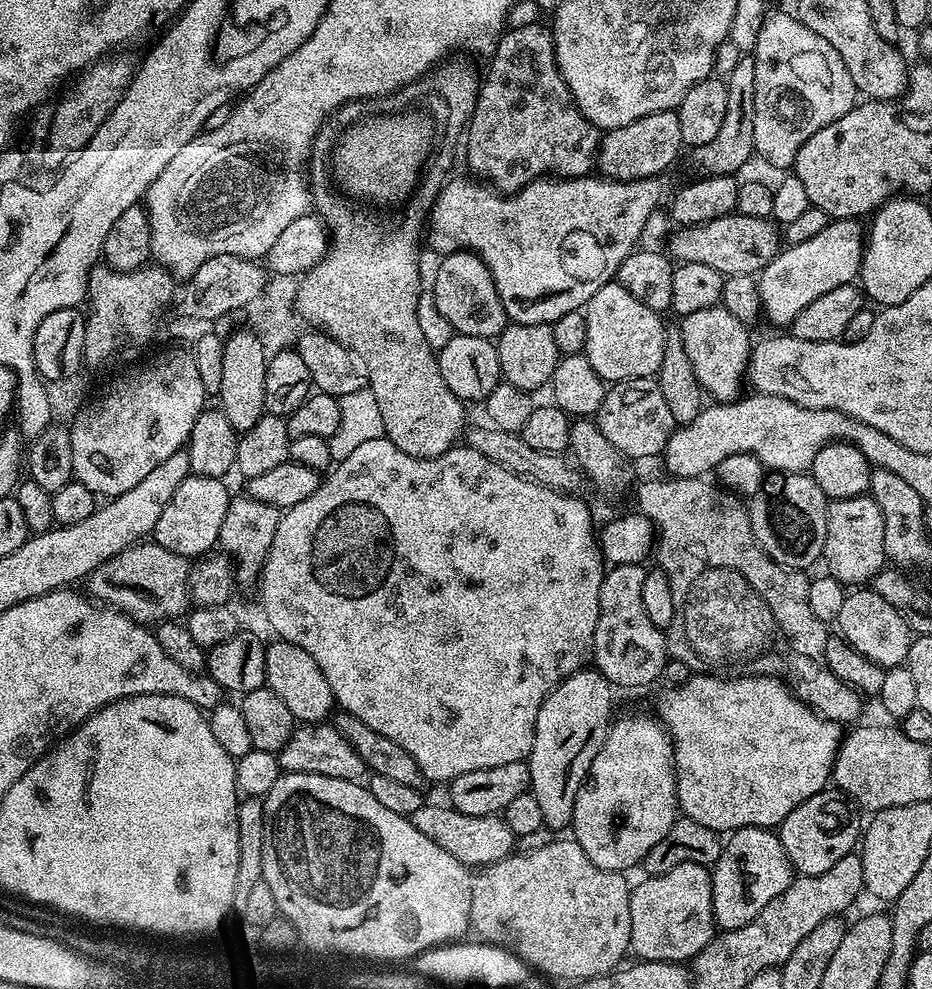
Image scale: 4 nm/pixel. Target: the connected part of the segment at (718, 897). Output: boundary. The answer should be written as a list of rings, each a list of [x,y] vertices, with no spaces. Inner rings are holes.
[[[737,828],[723,841],[711,874],[716,926],[726,932],[749,924],[794,879],[792,863],[786,850],[782,850],[779,835],[767,828]]]

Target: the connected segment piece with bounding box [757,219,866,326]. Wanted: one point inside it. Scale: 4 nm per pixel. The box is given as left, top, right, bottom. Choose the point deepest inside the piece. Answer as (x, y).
(800, 272)

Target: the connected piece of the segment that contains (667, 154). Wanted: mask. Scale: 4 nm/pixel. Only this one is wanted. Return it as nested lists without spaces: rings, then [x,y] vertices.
[[[675,110],[655,112],[630,122],[630,126],[607,129],[600,140],[598,168],[609,180],[651,180],[666,171],[680,151],[682,130],[678,127],[678,114]]]

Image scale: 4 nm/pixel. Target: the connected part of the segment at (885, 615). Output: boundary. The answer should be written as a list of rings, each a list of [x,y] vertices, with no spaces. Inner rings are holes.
[[[860,586],[848,592],[846,602],[842,602],[842,611],[838,614],[834,624],[835,627],[840,627],[837,628],[839,635],[843,636],[846,642],[850,642],[850,646],[854,646],[854,650],[858,650],[858,654],[870,658],[870,662],[880,664],[885,670],[901,667],[907,661],[914,633],[909,628],[903,614],[896,610],[890,602],[886,602],[886,598],[882,598],[882,594],[878,594],[871,586]]]

